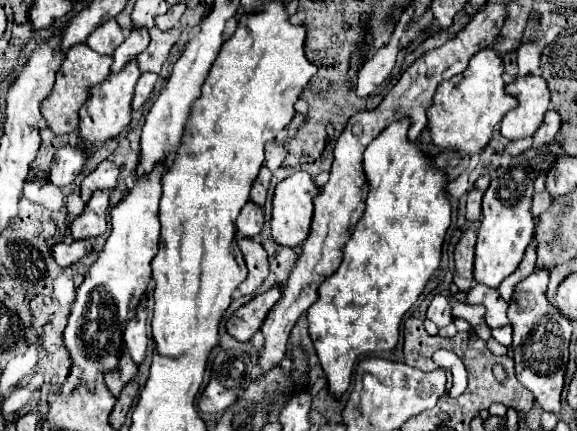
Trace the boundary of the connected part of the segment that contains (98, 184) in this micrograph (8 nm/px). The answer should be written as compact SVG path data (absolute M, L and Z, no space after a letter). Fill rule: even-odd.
M104 160L96 170L92 170L82 180L82 200L86 202L94 190L110 190L118 182L118 166Z

